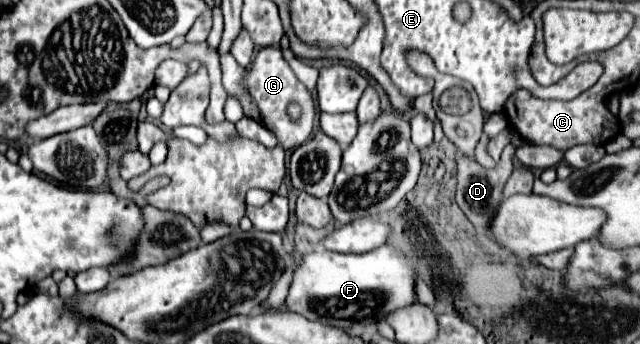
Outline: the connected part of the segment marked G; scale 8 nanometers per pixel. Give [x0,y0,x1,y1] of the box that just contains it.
[249,47,315,149]

